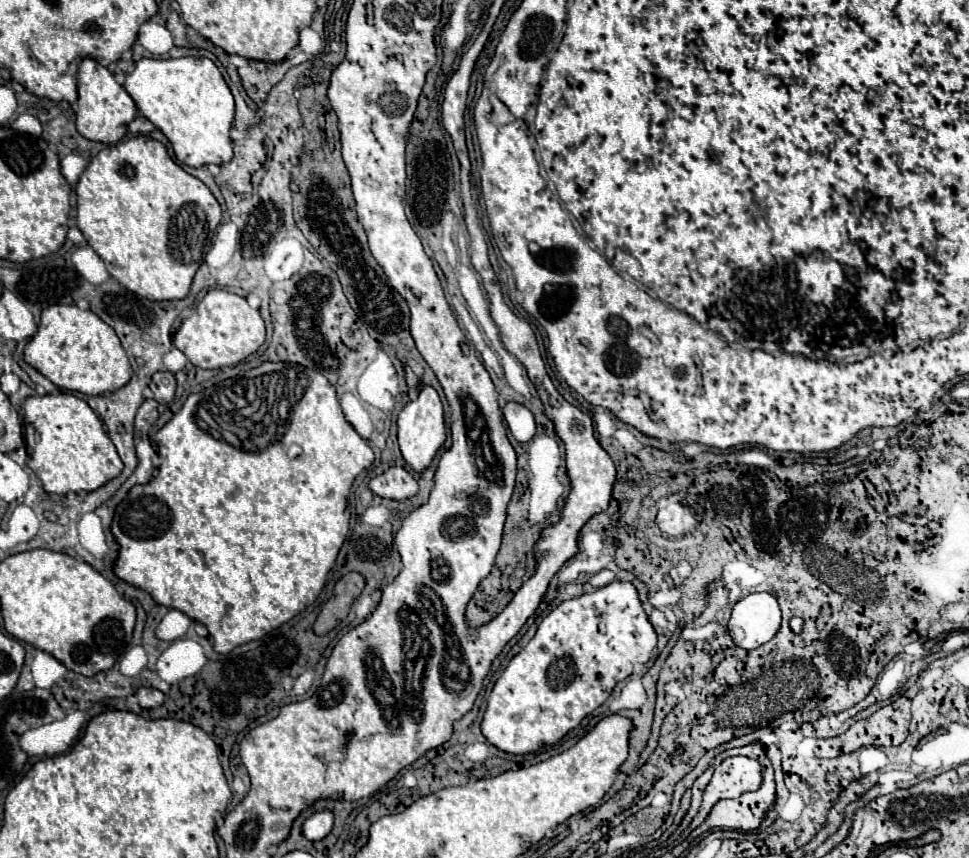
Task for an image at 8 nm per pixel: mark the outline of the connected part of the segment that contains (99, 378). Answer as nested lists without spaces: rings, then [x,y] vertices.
[[[76,304],[43,309],[39,329],[25,345],[23,359],[57,387],[85,395],[117,391],[131,379],[131,365],[115,331],[91,309],[81,311]]]

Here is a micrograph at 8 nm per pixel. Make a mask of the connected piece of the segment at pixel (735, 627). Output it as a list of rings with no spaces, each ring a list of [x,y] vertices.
[[[751,593],[739,599],[731,611],[729,635],[741,649],[757,649],[775,637],[781,625],[777,599],[769,593]]]

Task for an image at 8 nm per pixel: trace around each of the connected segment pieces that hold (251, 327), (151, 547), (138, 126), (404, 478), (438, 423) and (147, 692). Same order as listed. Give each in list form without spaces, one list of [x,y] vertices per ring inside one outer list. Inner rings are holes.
[[[209,289],[191,315],[183,319],[179,331],[173,335],[173,343],[195,367],[221,369],[241,363],[265,343],[265,323],[259,309],[253,309],[245,297],[225,289]]]
[[[263,363],[233,379],[203,389],[201,393],[189,395],[183,407],[171,417],[171,421],[157,431],[155,443],[157,456],[152,459],[153,479],[145,485],[135,485],[127,493],[127,497],[117,505],[111,523],[111,533],[119,543],[119,555],[113,573],[121,581],[147,591],[155,603],[177,609],[193,621],[203,623],[209,631],[209,639],[213,641],[215,653],[229,653],[237,645],[261,639],[269,631],[293,619],[299,611],[303,611],[319,597],[327,573],[333,567],[349,531],[347,495],[353,485],[353,479],[373,463],[371,447],[365,439],[359,437],[351,423],[347,423],[339,399],[335,395],[335,387],[321,373],[293,363]]]
[[[135,117],[131,123],[129,123],[129,131],[131,133],[135,133],[135,135],[139,135],[139,133],[149,133],[149,131],[153,131],[155,127],[153,127],[153,123],[149,121],[149,119],[145,119],[145,117]]]
[[[395,465],[395,467],[389,467],[385,473],[373,477],[369,481],[369,489],[379,497],[401,501],[417,493],[417,481],[405,467]]]
[[[421,387],[419,397],[403,407],[403,411],[397,417],[397,437],[399,437],[399,447],[401,447],[405,461],[417,471],[427,469],[427,465],[433,461],[437,449],[445,443],[443,405],[433,387]]]
[[[141,687],[141,689],[137,689],[137,699],[139,699],[141,707],[153,709],[153,707],[159,707],[163,703],[165,695],[155,687]]]

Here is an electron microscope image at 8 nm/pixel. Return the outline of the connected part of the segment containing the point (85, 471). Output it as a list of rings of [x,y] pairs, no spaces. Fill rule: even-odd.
[[[69,393],[35,395],[23,403],[23,425],[27,443],[27,465],[41,479],[47,493],[95,491],[123,469],[123,463],[93,409]]]

